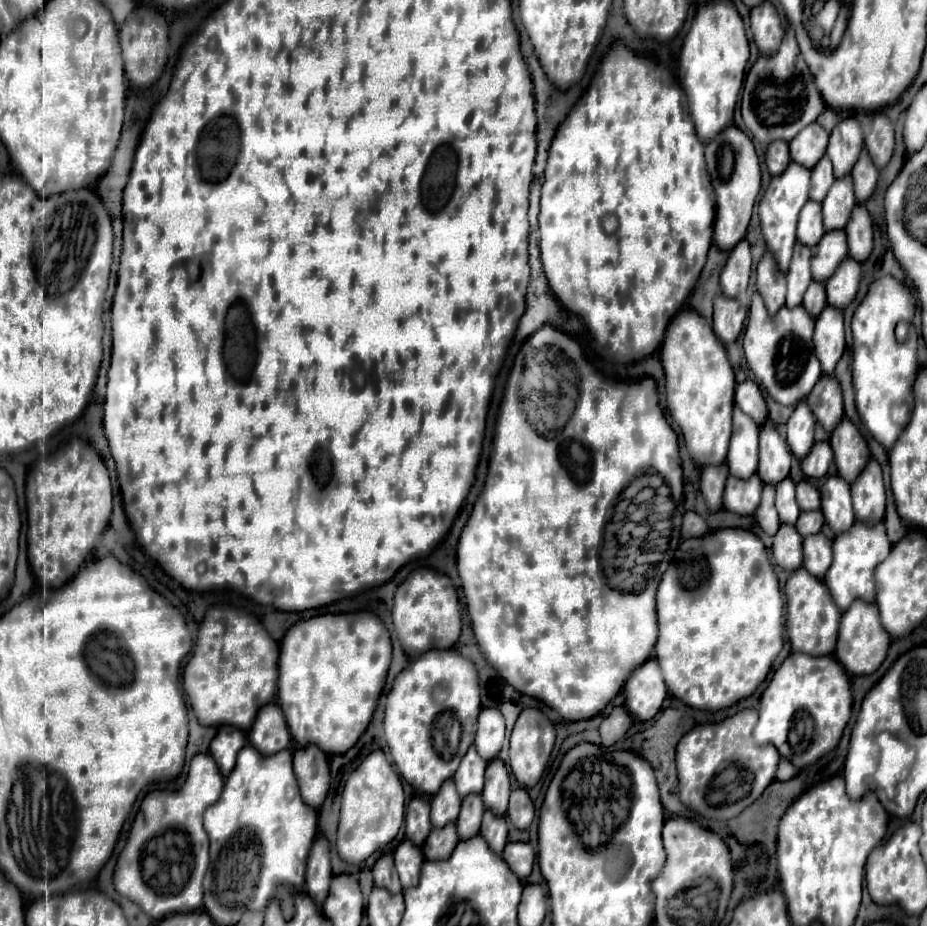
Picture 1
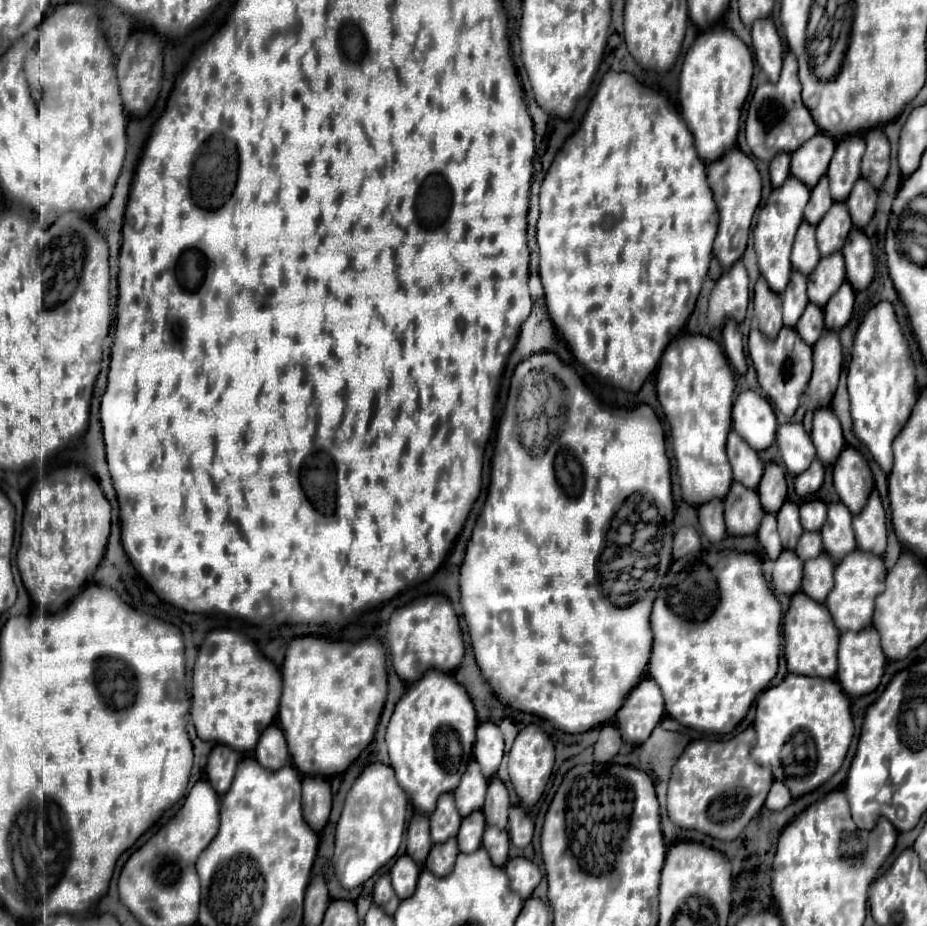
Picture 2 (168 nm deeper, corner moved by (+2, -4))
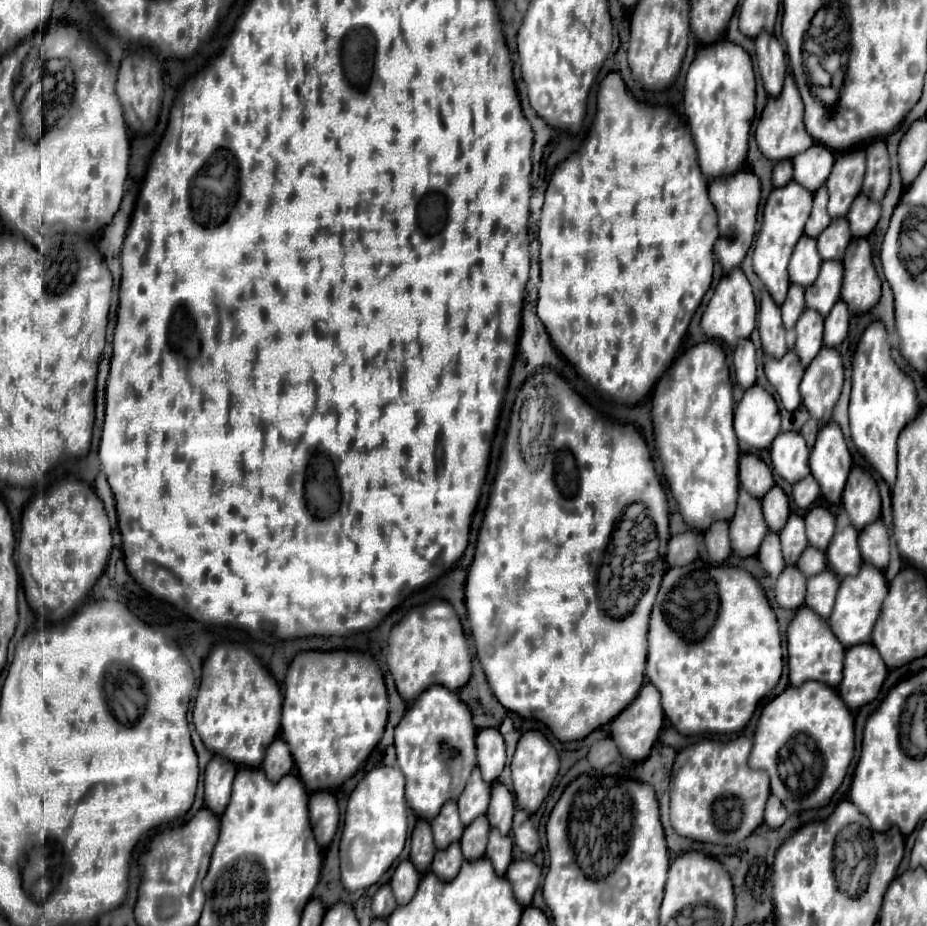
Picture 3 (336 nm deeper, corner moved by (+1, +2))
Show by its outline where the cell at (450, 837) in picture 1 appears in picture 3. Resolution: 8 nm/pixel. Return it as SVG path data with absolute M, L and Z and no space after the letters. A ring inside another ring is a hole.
M450 843L450 847L436 851L434 855L434 863L432 863L432 873L438 875L438 879L442 881L450 881L458 875L460 865L464 863L462 851L460 851L460 843Z

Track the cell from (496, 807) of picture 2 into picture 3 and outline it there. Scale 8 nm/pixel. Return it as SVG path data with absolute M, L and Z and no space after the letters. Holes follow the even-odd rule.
M496 781L492 785L492 797L490 797L490 807L488 807L488 821L492 827L500 829L502 835L506 835L512 827L512 815L514 815L514 797L506 789L504 783Z

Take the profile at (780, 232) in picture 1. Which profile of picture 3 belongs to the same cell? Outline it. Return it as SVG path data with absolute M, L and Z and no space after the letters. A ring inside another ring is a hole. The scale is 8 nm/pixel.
M790 181L786 187L778 187L770 193L766 205L764 205L764 215L762 215L762 227L758 231L756 243L754 243L754 273L762 279L770 295L778 305L784 303L788 287L790 287L790 277L788 277L788 261L792 255L792 249L800 235L804 233L804 223L810 215L812 209L812 193L806 191L802 185Z

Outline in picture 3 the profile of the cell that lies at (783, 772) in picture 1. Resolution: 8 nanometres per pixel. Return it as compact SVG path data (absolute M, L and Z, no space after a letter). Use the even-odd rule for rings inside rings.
M770 795L768 803L766 803L766 813L764 813L764 821L770 827L780 827L788 817L786 807L782 807L782 803L778 803L778 799L774 799L774 795Z

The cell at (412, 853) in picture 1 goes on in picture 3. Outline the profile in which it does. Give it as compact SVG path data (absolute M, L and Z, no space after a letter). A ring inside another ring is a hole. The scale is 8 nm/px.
M410 859L398 863L398 867L390 879L390 885L392 885L394 897L398 899L400 905L406 905L414 897L418 883L420 883L420 873L416 871L414 863L410 863Z

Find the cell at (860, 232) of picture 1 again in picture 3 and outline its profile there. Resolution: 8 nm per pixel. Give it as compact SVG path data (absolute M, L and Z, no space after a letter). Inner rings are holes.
M852 239L844 255L842 299L856 313L868 311L880 299L880 279L872 265L872 249L866 239Z

